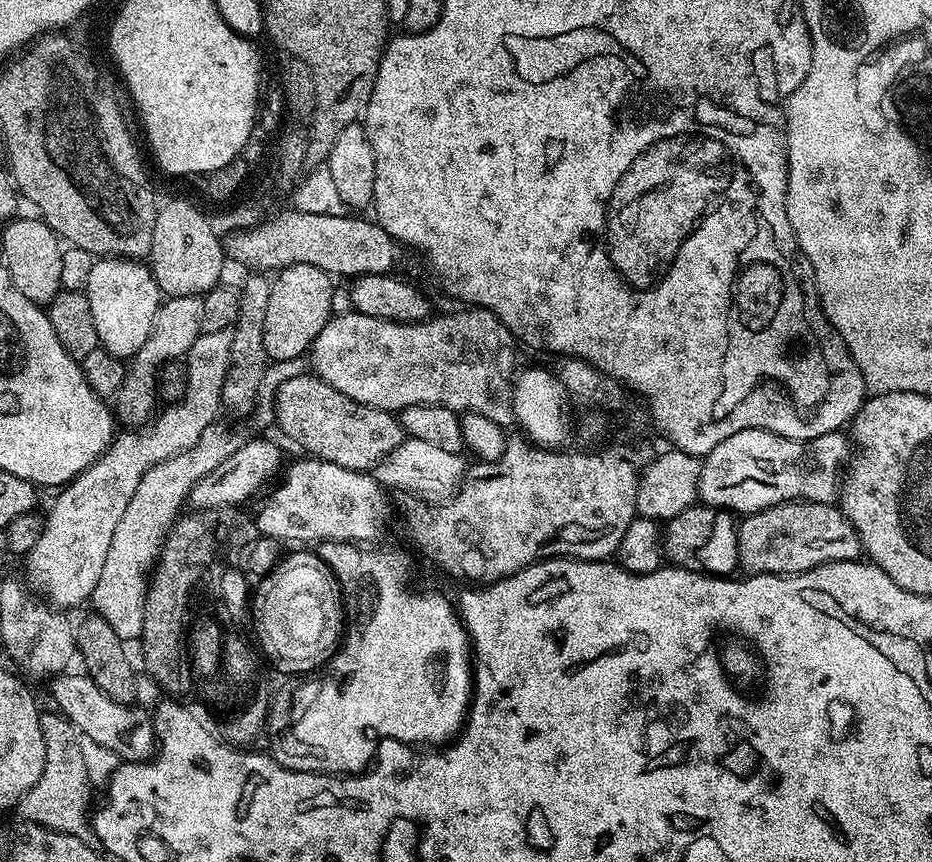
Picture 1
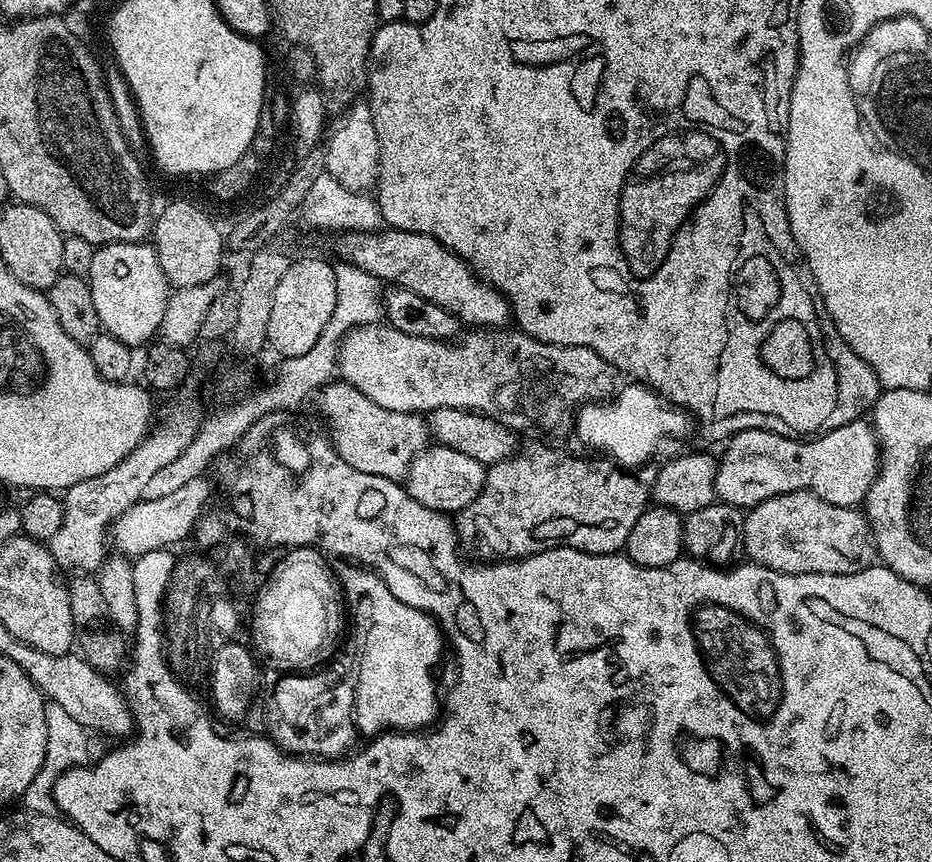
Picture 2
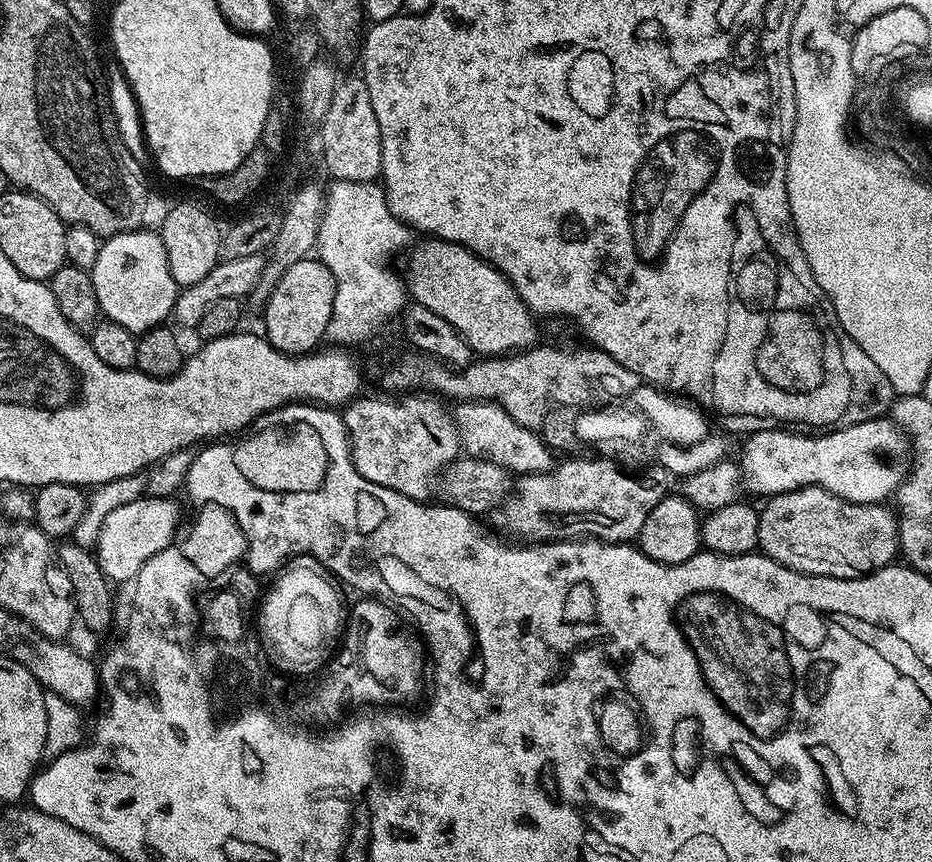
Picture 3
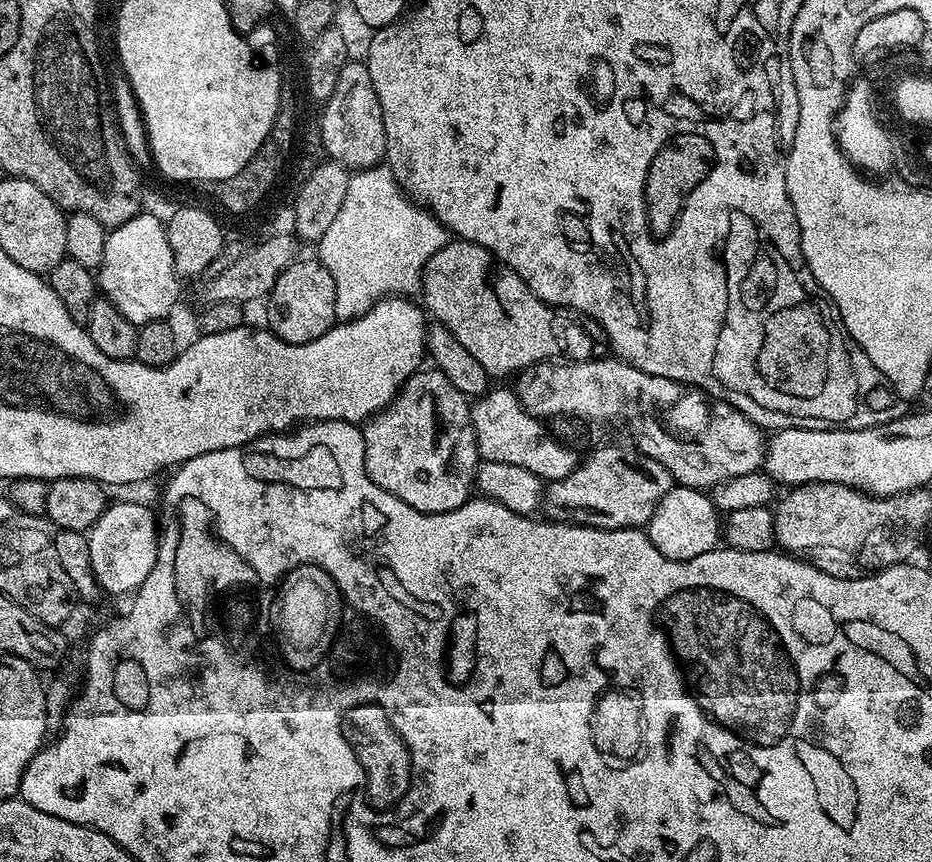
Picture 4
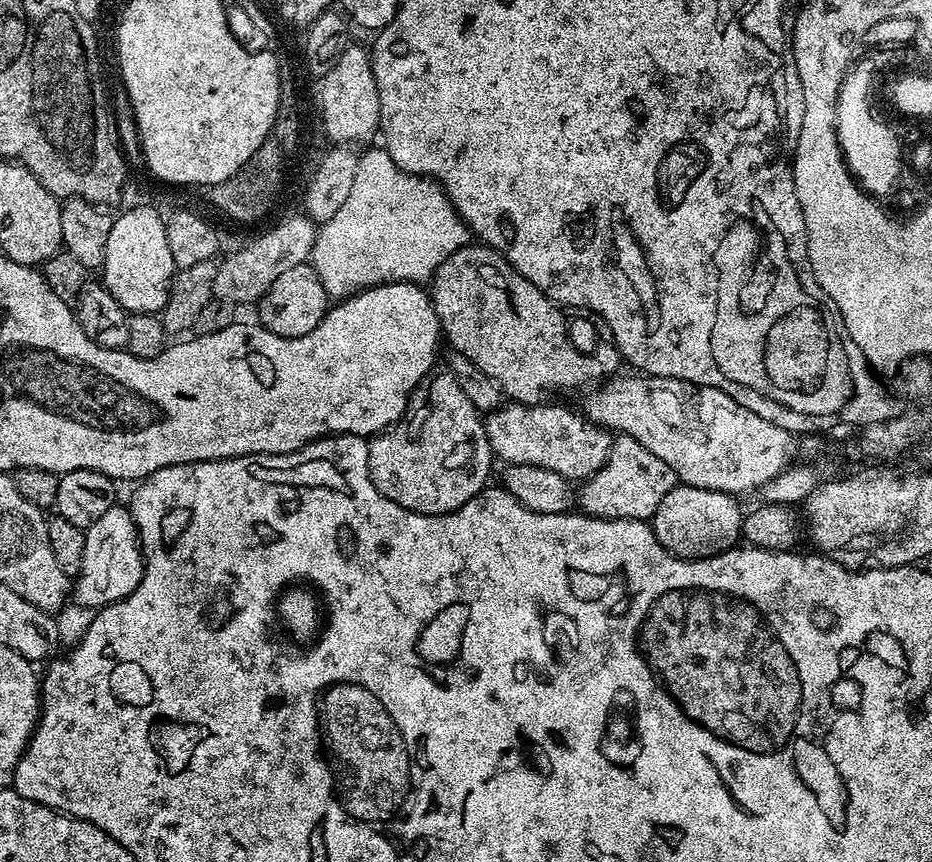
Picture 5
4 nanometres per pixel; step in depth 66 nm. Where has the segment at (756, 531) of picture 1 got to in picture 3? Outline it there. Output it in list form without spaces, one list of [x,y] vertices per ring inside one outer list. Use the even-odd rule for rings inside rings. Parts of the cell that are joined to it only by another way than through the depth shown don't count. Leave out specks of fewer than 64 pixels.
[[[817,484],[809,488],[799,488],[793,492],[779,492],[777,496],[771,497],[767,501],[765,508],[759,509],[760,521],[758,522],[758,548],[763,555],[768,556],[774,562],[778,562],[782,566],[786,566],[796,573],[806,574],[807,576],[829,576],[830,578],[838,578],[839,580],[856,580],[860,576],[868,576],[871,572],[875,572],[877,568],[887,568],[893,563],[898,556],[898,524],[894,519],[892,512],[883,503],[879,504],[855,504],[849,500],[838,498],[834,494],[830,494],[830,490],[822,490]]]

